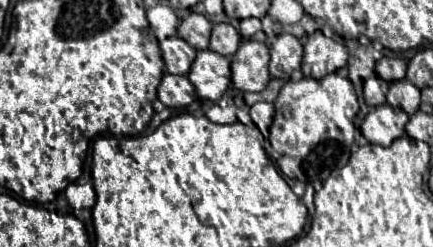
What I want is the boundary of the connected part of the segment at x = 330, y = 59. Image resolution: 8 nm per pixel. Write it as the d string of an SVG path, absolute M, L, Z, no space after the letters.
M315 31L305 43L303 55L303 75L311 79L321 79L329 73L339 71L349 59L349 51L343 43L327 39L321 31Z

